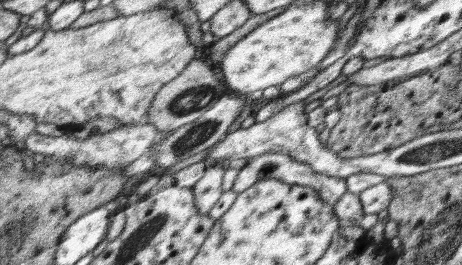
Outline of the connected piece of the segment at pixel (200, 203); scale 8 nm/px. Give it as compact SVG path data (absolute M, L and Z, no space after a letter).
M220 163L206 168L204 175L196 182L193 189L194 205L198 213L208 214L223 193L221 188L224 168Z

